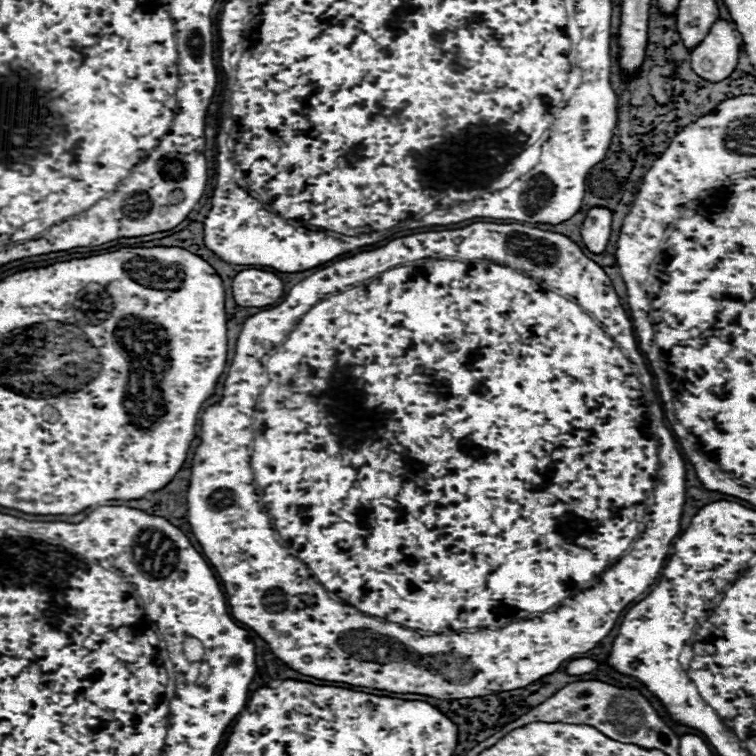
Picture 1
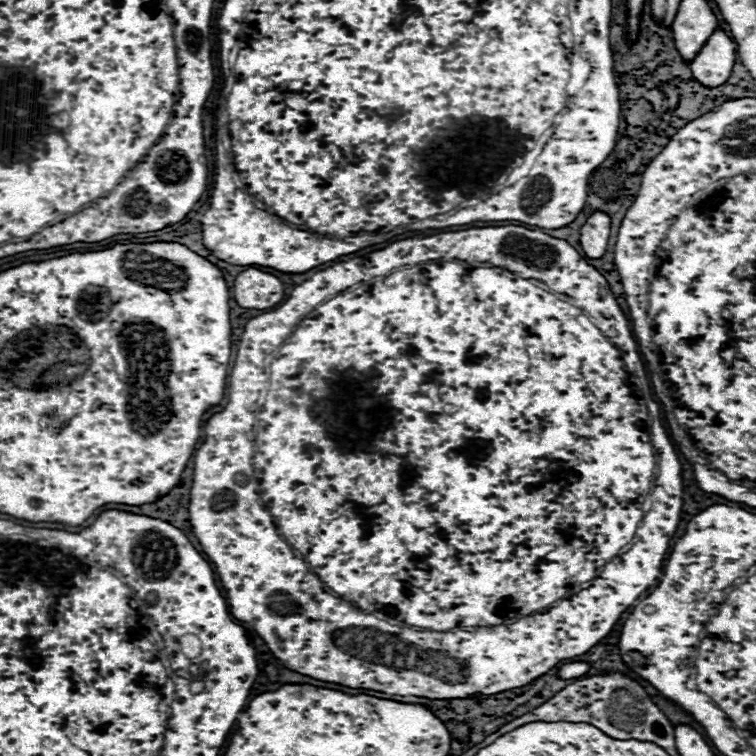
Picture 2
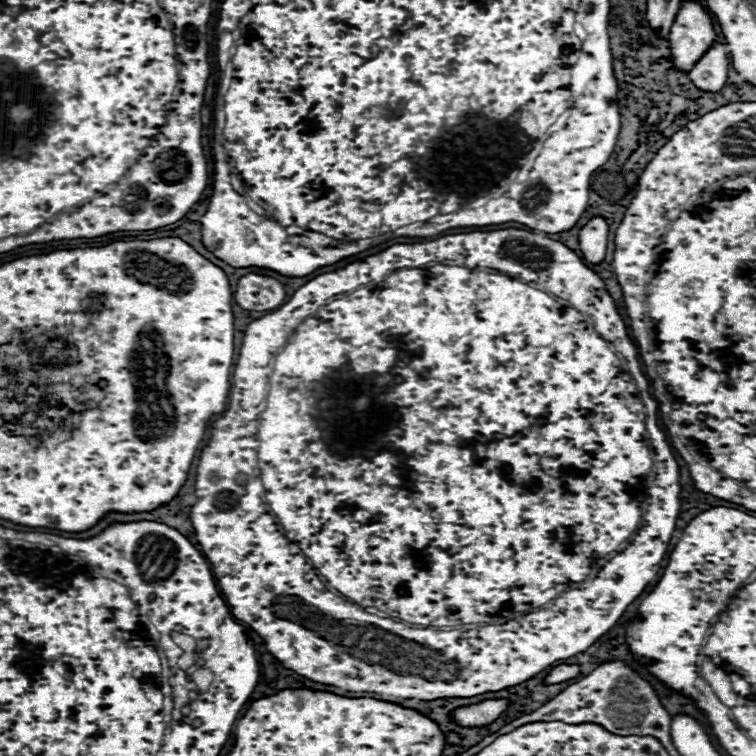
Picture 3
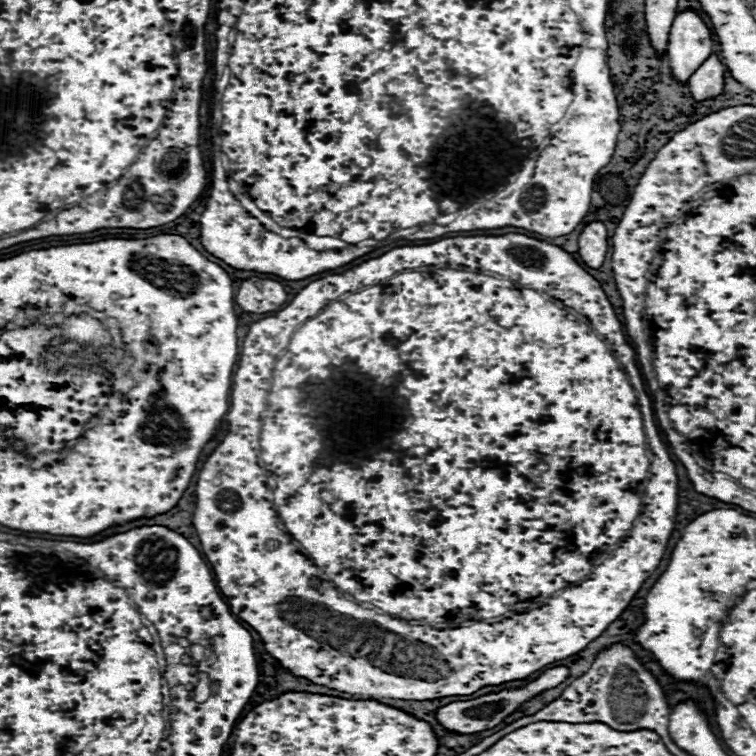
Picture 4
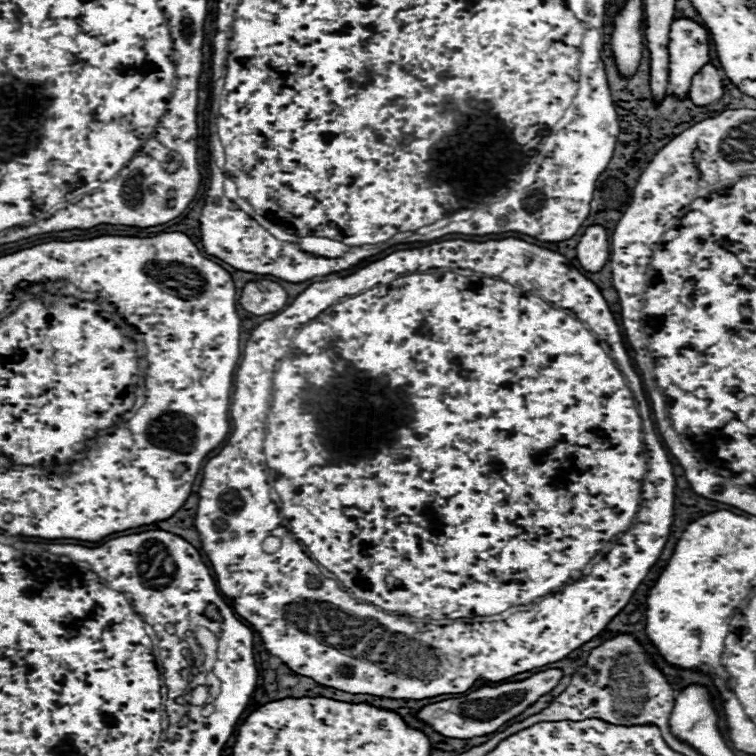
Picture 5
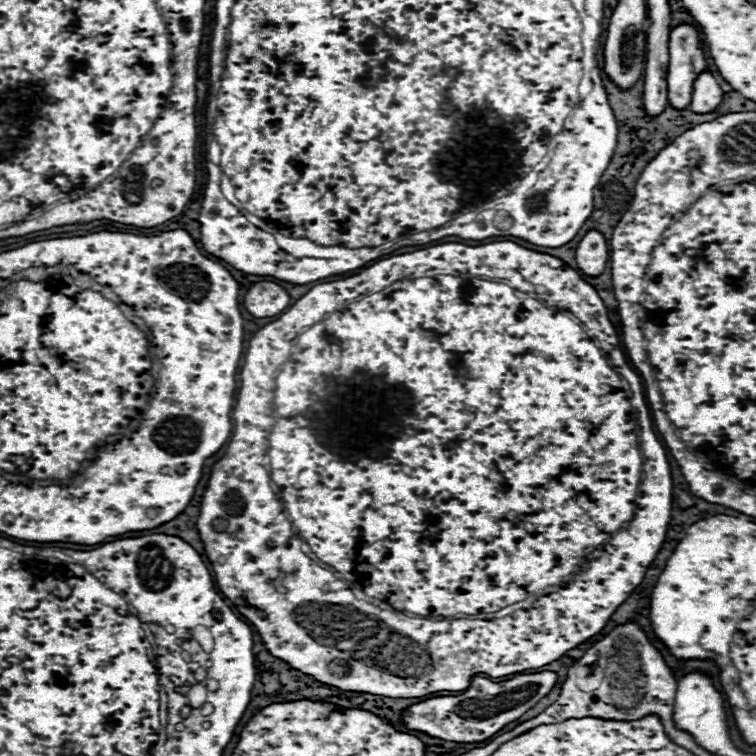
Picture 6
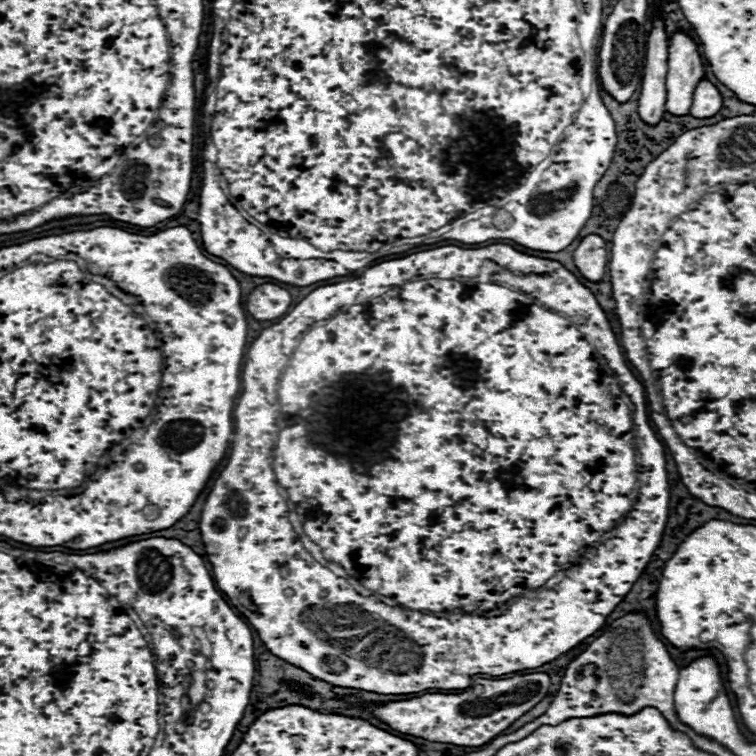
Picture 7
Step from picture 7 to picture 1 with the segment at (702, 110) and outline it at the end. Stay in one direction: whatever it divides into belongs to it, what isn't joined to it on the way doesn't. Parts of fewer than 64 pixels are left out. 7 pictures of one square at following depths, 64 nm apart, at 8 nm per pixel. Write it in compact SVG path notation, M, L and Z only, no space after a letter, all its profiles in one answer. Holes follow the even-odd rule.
M718 20L702 44L692 50L692 70L710 82L720 82L730 76L738 64L742 42L730 22Z

